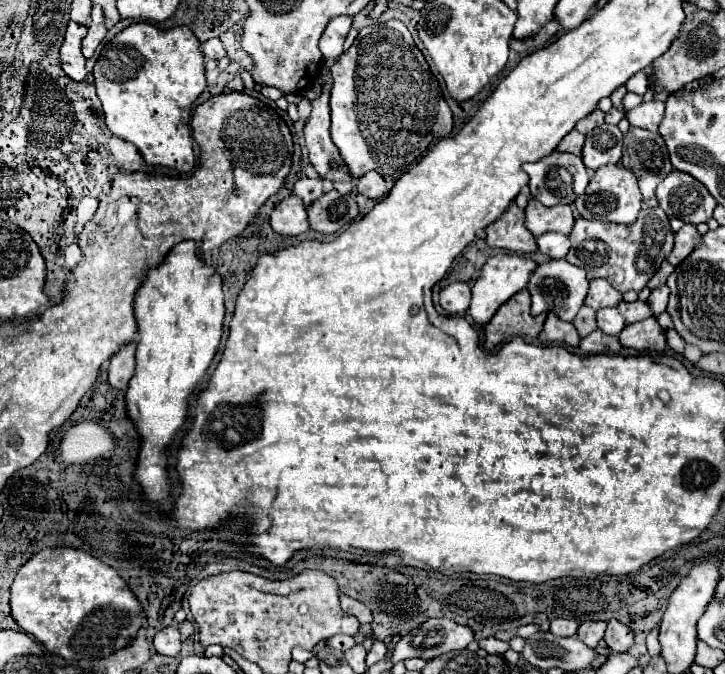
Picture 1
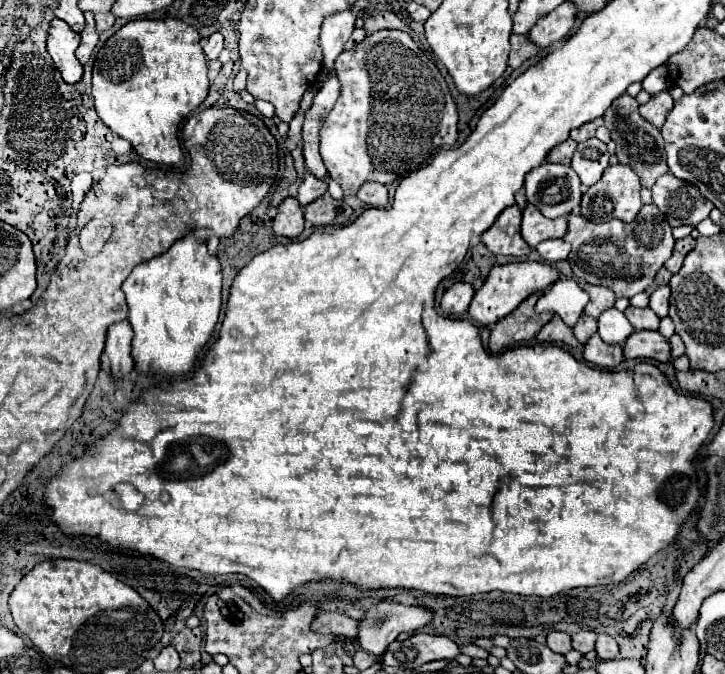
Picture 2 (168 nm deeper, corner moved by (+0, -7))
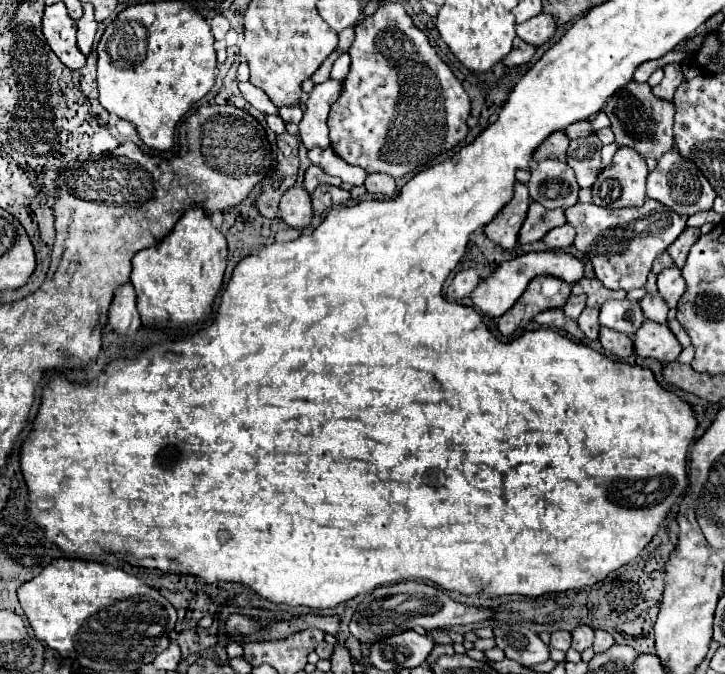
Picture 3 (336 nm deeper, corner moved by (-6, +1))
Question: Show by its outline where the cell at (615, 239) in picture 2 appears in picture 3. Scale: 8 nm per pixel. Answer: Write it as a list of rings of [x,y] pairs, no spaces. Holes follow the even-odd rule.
[[[646,199],[642,207],[606,209],[592,203],[576,203],[564,211],[568,223],[576,229],[574,247],[584,255],[590,255],[596,277],[608,289],[636,289],[644,287],[652,269],[652,261],[668,249],[670,243],[686,229],[686,219],[662,203]]]

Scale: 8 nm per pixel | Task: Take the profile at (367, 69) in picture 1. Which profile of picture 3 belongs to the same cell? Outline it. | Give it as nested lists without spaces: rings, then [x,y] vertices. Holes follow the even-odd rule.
[[[382,3],[380,9],[360,21],[350,47],[350,73],[342,83],[342,93],[330,109],[330,145],[346,163],[362,167],[366,173],[388,173],[394,179],[432,165],[432,161],[460,141],[468,133],[466,119],[470,115],[470,99],[452,69],[438,57],[428,37],[412,23],[402,3]]]

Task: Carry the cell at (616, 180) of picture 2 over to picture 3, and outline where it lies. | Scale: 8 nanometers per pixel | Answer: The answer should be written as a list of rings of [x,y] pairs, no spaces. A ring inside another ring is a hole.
[[[618,147],[610,167],[606,167],[592,185],[594,205],[620,209],[640,207],[646,199],[646,161],[630,147]]]

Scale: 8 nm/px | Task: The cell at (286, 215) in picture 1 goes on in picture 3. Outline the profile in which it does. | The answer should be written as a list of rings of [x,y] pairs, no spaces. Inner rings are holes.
[[[300,185],[290,187],[280,199],[280,219],[292,229],[306,229],[312,219],[310,193],[306,193],[306,189],[302,189]]]

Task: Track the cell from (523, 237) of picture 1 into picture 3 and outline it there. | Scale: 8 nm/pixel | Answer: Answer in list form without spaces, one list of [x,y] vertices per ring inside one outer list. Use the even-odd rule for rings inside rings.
[[[514,183],[514,197],[498,211],[498,217],[484,227],[484,233],[504,249],[514,249],[518,243],[520,225],[526,219],[526,211],[530,205],[528,187],[524,183]]]

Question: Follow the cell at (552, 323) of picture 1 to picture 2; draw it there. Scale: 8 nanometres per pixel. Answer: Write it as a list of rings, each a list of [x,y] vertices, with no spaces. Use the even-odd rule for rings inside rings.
[[[552,317],[552,321],[548,321],[536,335],[538,343],[558,343],[576,351],[582,351],[582,345],[576,341],[572,329],[568,325],[564,325],[564,321],[560,321],[560,317]]]

